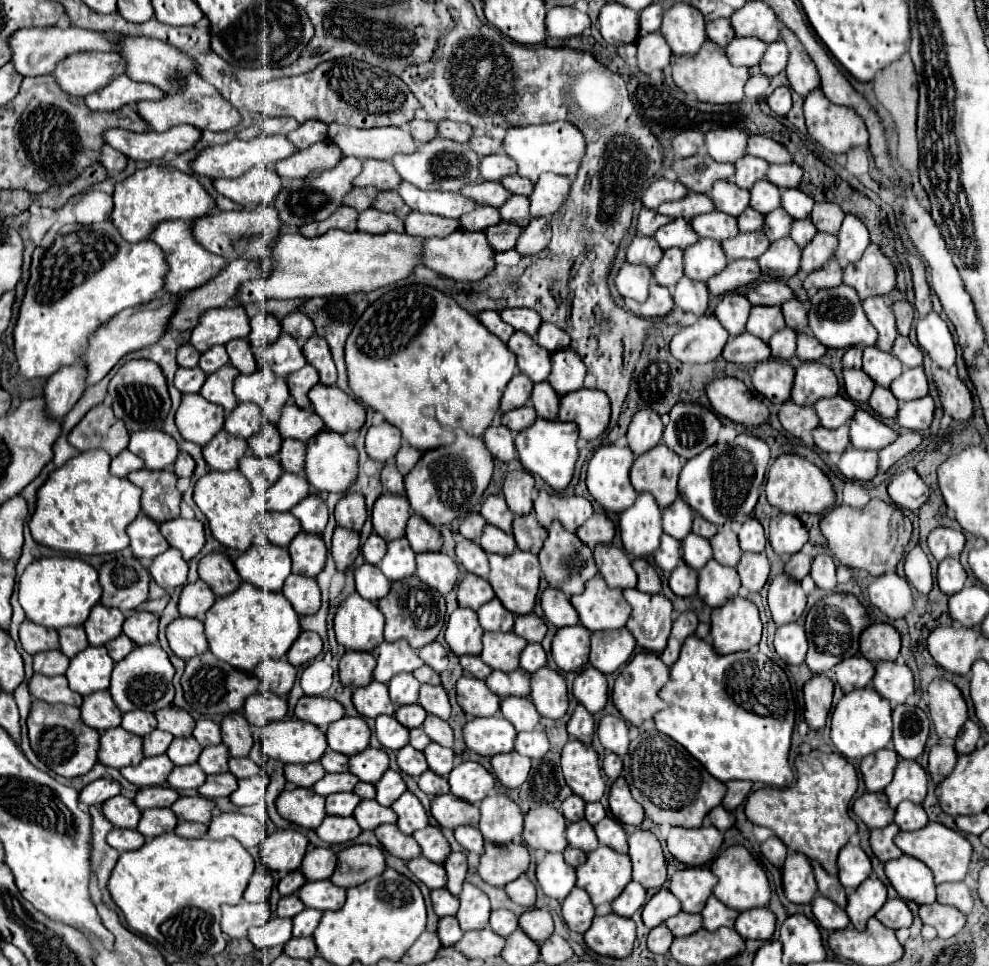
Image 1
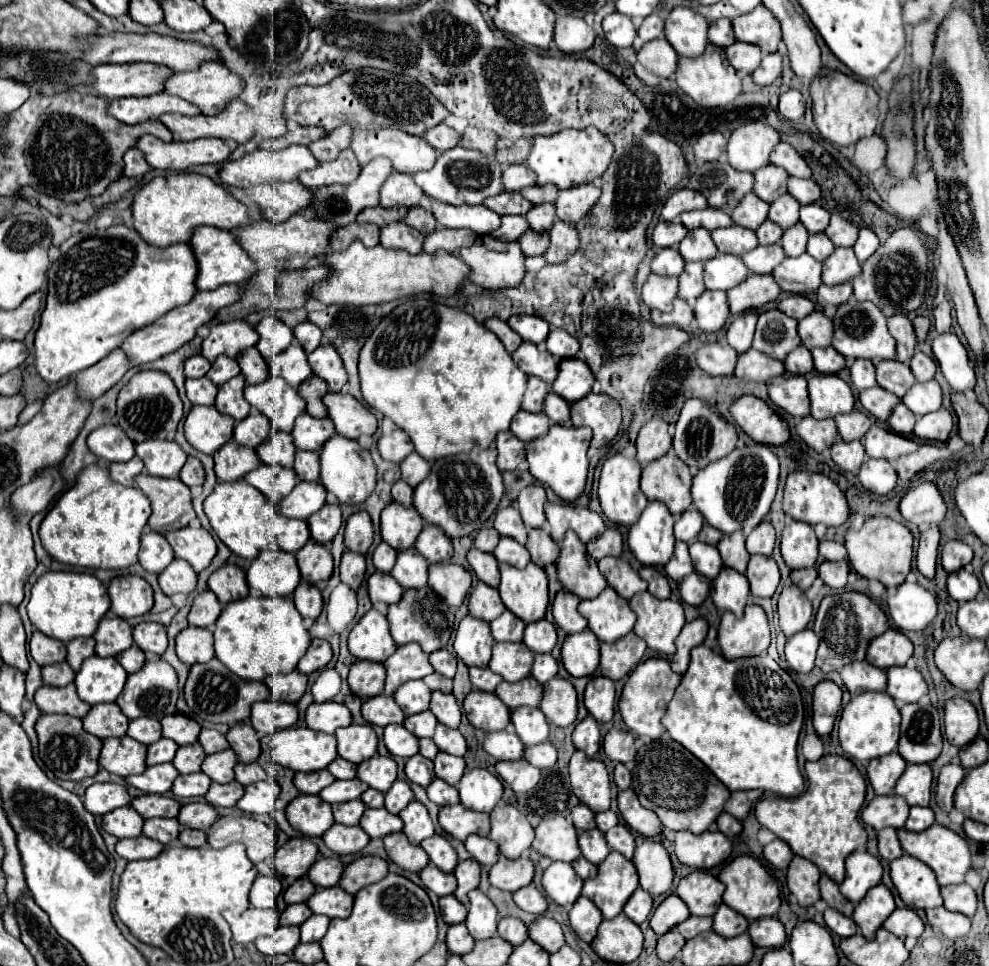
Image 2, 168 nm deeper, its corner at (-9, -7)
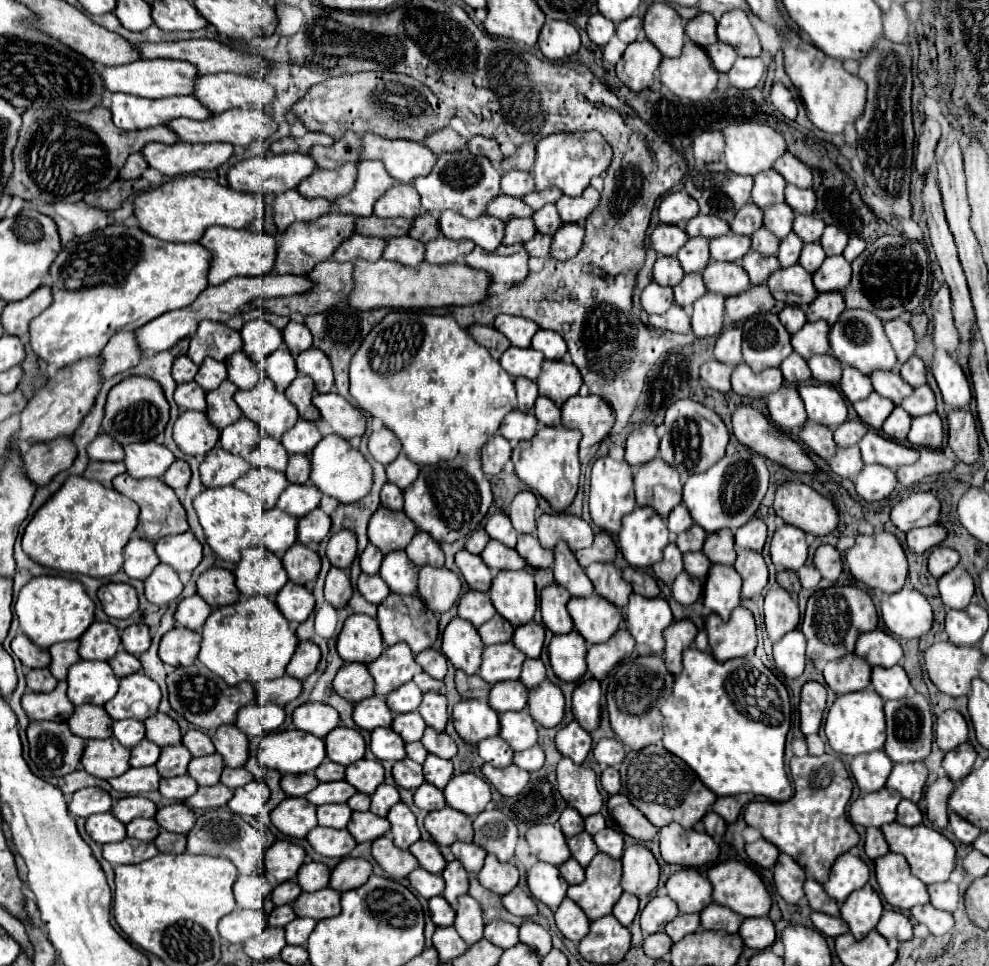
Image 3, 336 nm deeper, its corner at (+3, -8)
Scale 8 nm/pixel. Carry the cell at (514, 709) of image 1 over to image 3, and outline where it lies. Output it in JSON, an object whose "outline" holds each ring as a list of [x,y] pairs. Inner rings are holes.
{"outline":[[[528,709],[518,711],[518,713],[502,713],[500,715],[500,737],[514,749],[514,751],[524,751],[532,745],[536,745],[538,731],[536,723],[530,717]]]}

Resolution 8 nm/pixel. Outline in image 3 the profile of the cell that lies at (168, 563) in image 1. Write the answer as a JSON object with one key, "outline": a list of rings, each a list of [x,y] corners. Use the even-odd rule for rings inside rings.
{"outline":[[[160,563],[152,571],[152,575],[144,581],[144,587],[146,587],[146,599],[154,605],[172,603],[174,599],[180,597],[184,589],[182,581],[178,579],[178,573],[170,565],[164,565],[164,563]]]}

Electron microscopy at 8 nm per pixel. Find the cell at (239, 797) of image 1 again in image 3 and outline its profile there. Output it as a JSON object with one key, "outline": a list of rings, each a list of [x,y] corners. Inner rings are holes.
{"outline":[[[250,781],[248,785],[234,789],[234,797],[228,801],[228,807],[238,815],[258,815],[268,799],[268,785],[264,781]]]}

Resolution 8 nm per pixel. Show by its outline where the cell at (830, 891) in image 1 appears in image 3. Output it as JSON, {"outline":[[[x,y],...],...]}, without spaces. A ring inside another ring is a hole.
{"outline":[[[808,879],[808,881],[804,883],[804,891],[806,891],[806,899],[808,899],[808,903],[810,903],[810,907],[812,907],[814,911],[828,913],[828,915],[834,915],[834,917],[840,915],[838,903],[824,893],[824,889],[822,889],[822,885],[820,885],[818,881]]]}

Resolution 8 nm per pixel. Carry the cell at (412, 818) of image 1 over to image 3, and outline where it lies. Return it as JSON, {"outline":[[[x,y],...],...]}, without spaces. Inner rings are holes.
{"outline":[[[402,801],[390,809],[386,819],[392,825],[390,833],[392,833],[392,841],[396,847],[408,849],[410,845],[414,845],[420,839],[420,829],[416,825],[416,817],[408,809],[408,805],[404,805]]]}

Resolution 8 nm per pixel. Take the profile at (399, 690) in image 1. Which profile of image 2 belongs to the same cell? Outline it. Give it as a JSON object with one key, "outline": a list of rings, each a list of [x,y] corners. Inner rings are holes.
{"outline":[[[410,680],[394,692],[394,700],[408,716],[408,714],[418,714],[418,712],[428,710],[430,694],[432,694],[432,690],[422,680]]]}

